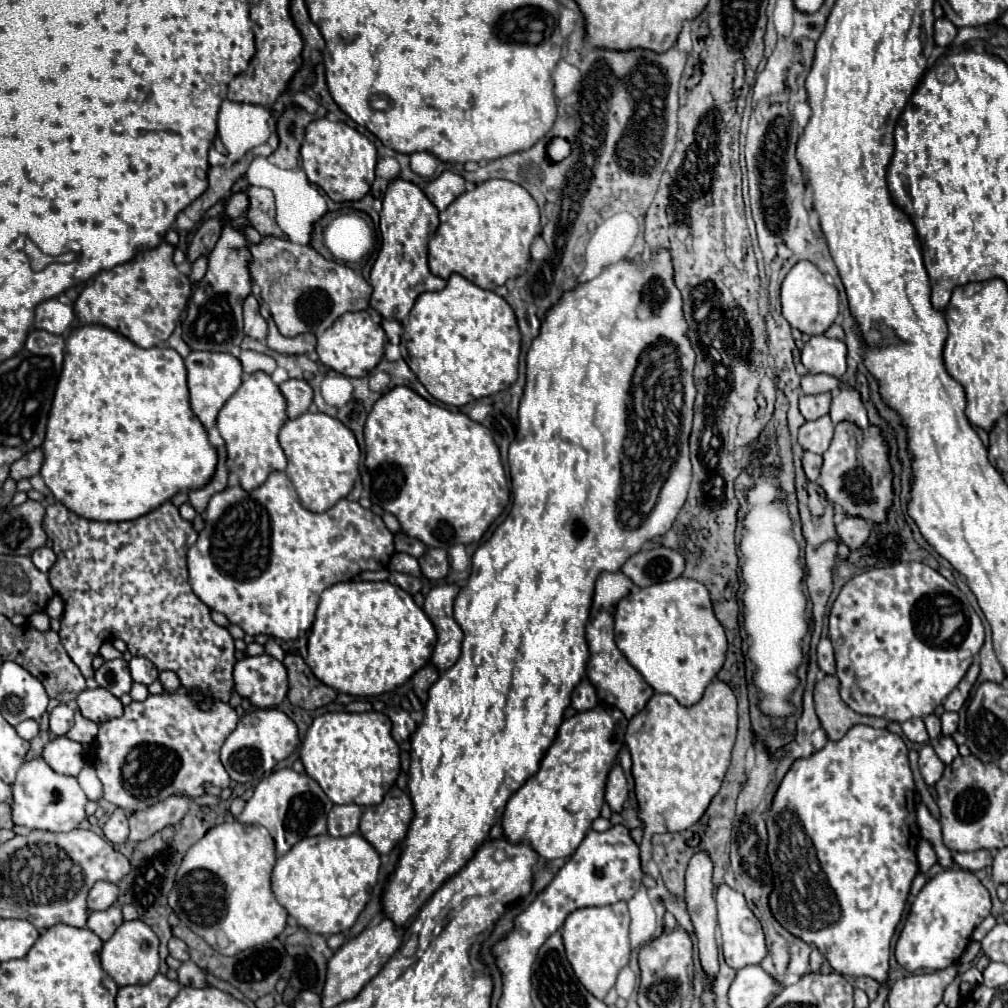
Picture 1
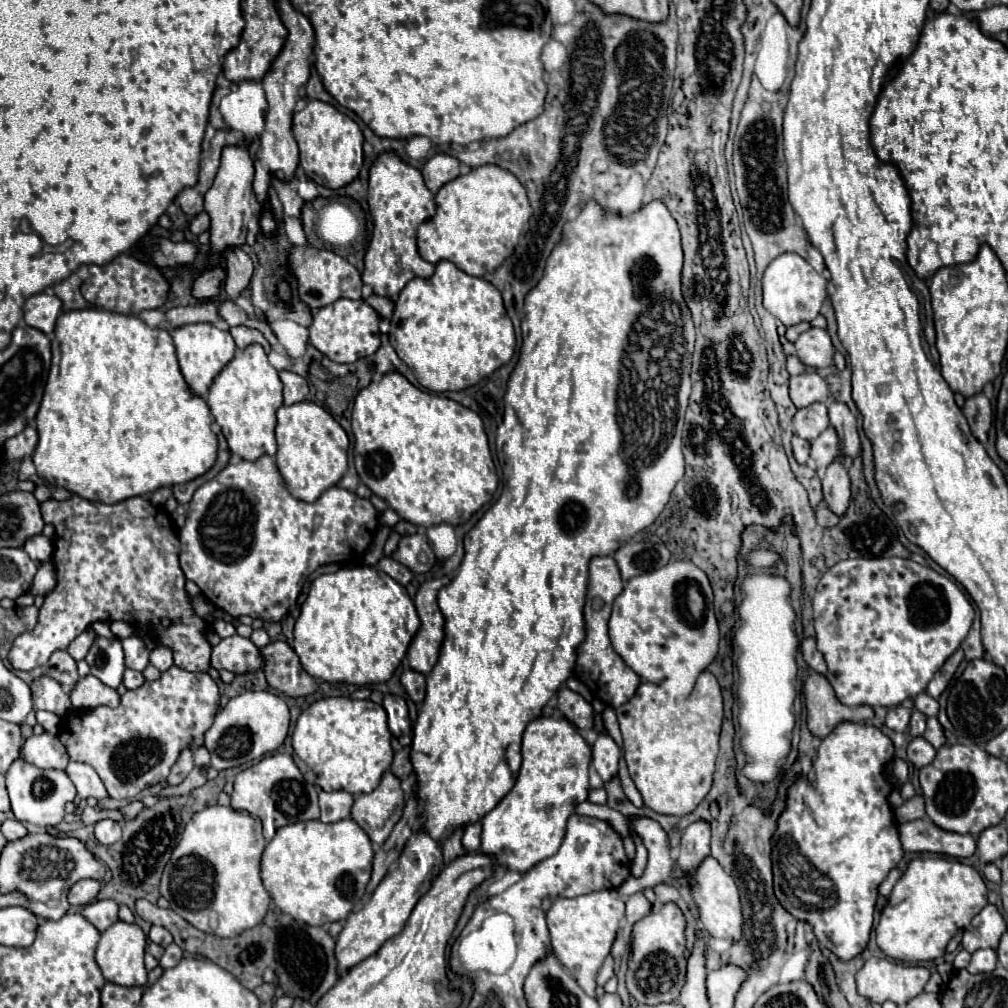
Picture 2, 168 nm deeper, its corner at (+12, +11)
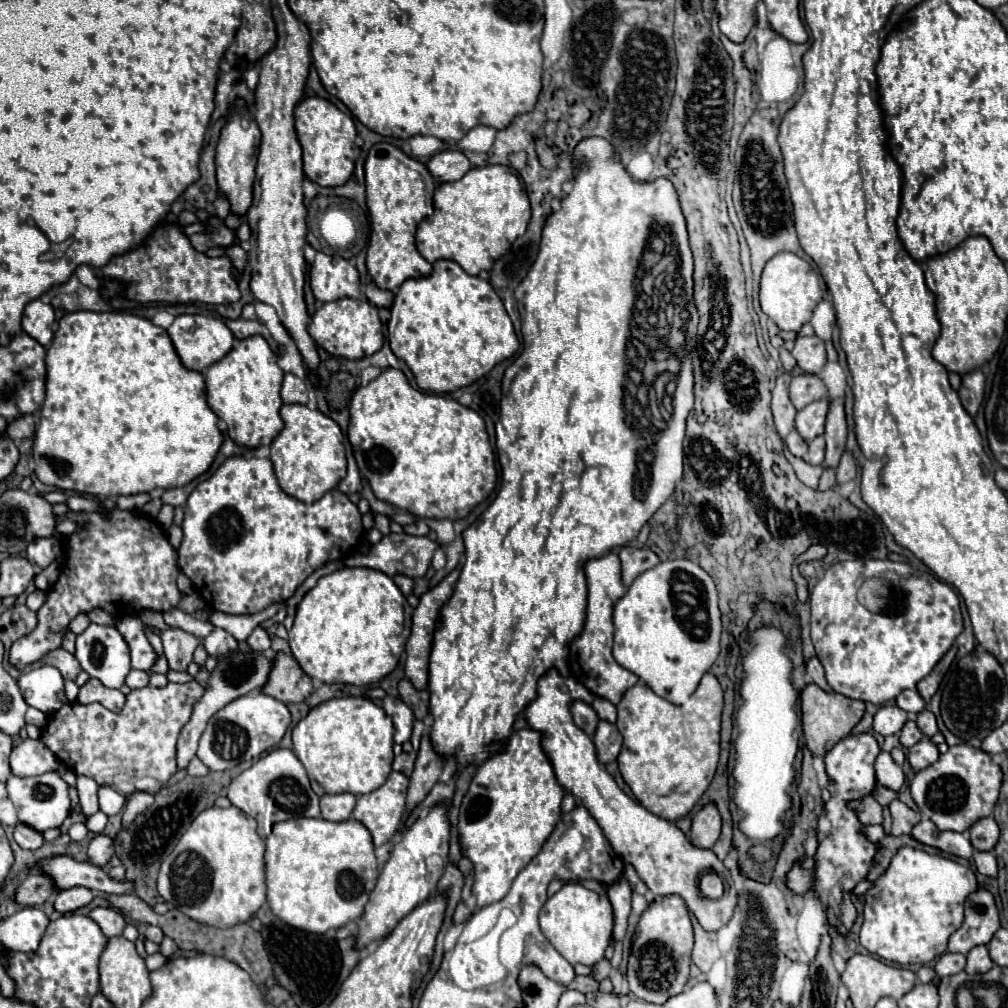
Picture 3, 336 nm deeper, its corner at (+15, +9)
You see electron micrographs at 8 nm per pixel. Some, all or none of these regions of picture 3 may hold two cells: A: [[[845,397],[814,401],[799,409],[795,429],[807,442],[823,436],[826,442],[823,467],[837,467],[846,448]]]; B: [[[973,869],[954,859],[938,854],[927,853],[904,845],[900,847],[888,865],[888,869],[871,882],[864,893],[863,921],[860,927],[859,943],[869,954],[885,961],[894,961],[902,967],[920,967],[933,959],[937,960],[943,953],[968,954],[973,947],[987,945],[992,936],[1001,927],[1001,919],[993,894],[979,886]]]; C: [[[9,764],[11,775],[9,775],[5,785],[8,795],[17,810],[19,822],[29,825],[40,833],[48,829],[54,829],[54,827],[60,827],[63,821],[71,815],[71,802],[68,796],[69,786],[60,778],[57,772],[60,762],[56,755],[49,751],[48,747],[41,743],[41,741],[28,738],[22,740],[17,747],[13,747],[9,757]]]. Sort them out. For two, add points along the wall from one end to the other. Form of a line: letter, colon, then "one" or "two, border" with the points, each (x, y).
A: two, border (829, 400), (825, 418), (823, 435)
B: two, border (979, 888), (976, 888), (963, 901), (963, 919), (947, 938), (947, 951)
C: two, border (56, 771), (52, 770), (31, 776), (11, 775)

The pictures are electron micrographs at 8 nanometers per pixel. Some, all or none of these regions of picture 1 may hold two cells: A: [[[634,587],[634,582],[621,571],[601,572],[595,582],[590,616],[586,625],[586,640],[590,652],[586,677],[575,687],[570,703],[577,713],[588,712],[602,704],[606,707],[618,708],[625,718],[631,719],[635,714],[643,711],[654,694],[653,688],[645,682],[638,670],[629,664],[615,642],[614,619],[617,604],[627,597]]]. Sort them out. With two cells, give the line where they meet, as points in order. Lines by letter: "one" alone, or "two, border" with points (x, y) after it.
A: two, border (585, 677), (594, 688), (595, 695), (601, 703)

